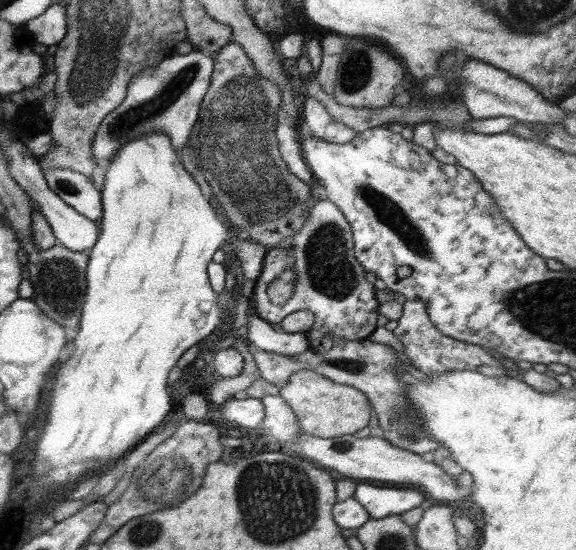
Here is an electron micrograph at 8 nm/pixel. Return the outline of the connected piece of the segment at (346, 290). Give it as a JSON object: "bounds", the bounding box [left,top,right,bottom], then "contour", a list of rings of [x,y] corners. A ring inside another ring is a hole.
{"bounds":[249,199,379,352],"contour":[[[328,199],[313,201],[308,220],[302,225],[300,231],[294,237],[280,242],[277,248],[272,248],[266,253],[261,273],[255,280],[253,295],[249,298],[256,309],[255,314],[271,324],[282,322],[286,315],[298,310],[309,310],[316,318],[316,322],[306,332],[309,348],[314,352],[330,350],[334,338],[357,341],[368,338],[377,328],[379,302],[376,299],[374,285],[365,277],[365,268],[355,257],[354,245],[350,223],[345,219],[342,211]],[[287,268],[294,269],[297,274],[294,292],[284,304],[274,304],[267,295],[267,288],[269,283]]]}

